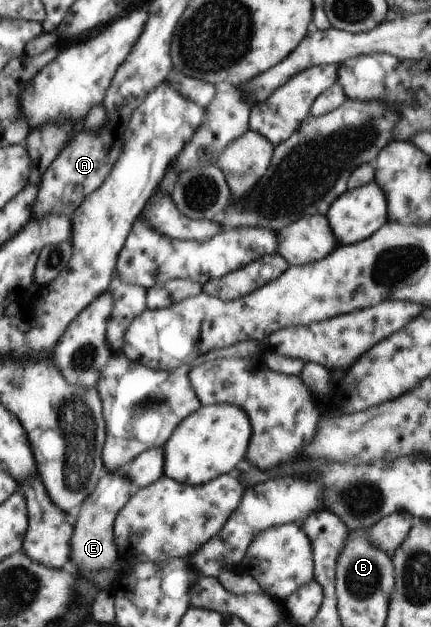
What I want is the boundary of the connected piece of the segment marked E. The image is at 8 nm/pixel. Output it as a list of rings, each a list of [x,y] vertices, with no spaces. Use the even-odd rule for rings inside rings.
[[[105,473],[96,485],[96,491],[84,501],[80,515],[76,518],[75,536],[72,538],[71,563],[77,567],[80,575],[88,582],[97,585],[99,590],[111,589],[111,583],[116,578],[118,561],[121,560],[115,542],[115,521],[131,495],[134,487],[129,477],[121,474]]]

